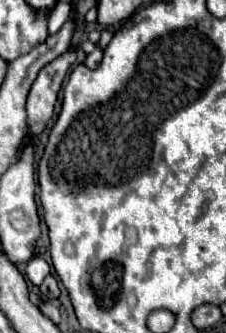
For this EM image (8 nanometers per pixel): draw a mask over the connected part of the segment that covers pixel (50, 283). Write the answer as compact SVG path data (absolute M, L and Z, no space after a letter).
M52 276L45 278L42 284L39 286L39 293L44 300L54 300L60 296L60 290L58 290L58 284Z

